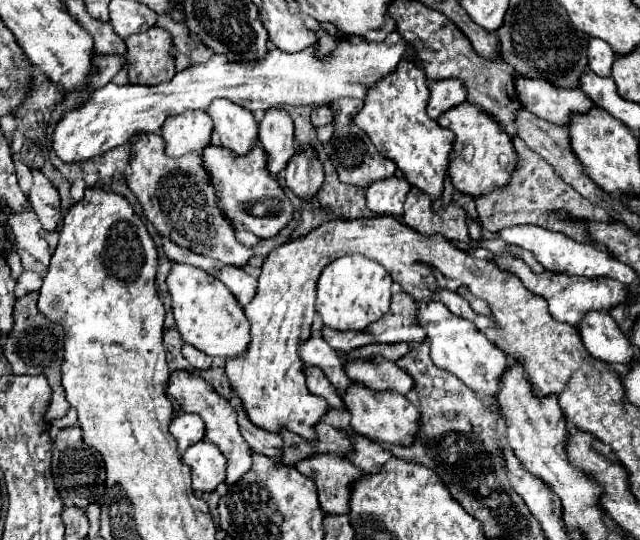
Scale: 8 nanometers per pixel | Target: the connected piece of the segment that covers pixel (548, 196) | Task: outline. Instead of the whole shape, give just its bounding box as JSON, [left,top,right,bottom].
[475,137,611,243]

